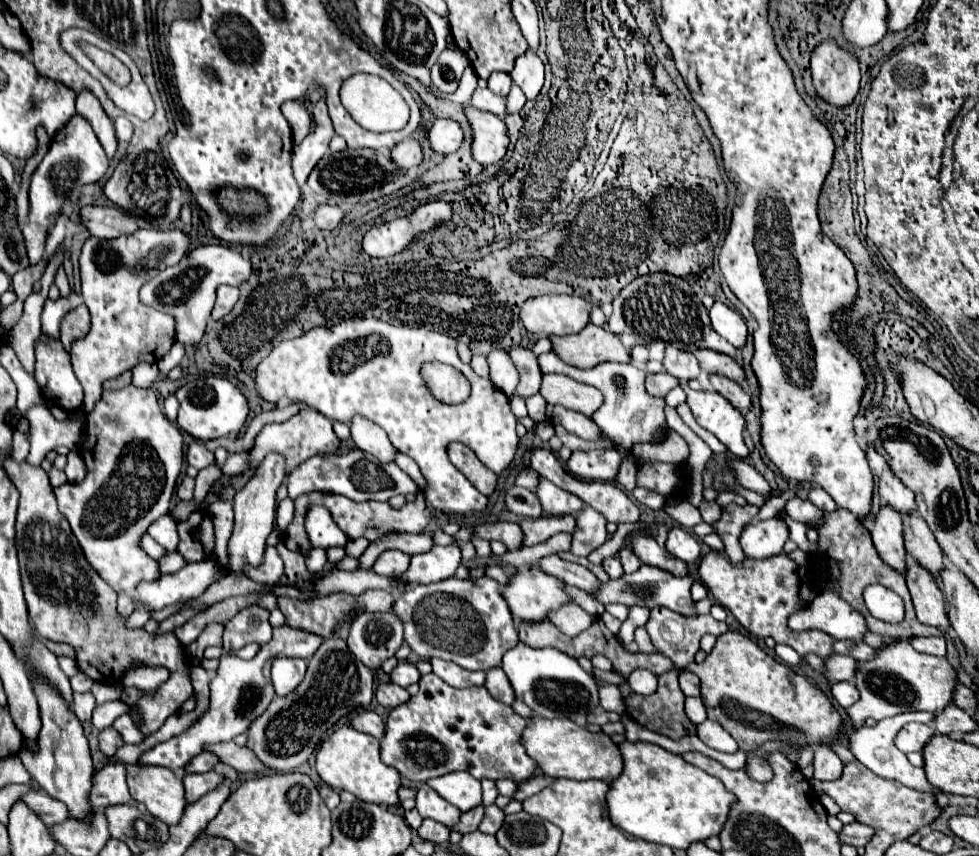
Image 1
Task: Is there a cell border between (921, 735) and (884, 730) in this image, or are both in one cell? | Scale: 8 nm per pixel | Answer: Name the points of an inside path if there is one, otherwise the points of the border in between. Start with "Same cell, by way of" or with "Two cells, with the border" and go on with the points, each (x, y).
Two cells, with the border (906, 754), (897, 749), (895, 745), (897, 733), (910, 722), (933, 725)

